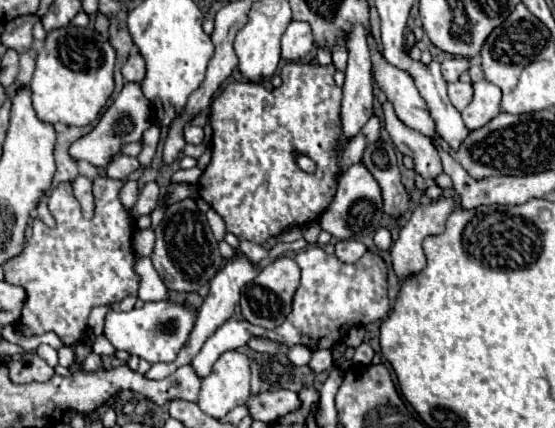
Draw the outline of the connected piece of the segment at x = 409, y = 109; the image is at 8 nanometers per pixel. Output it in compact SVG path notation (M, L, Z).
M368 38L372 50L374 64L374 80L386 92L388 100L394 104L394 112L402 124L424 134L434 136L434 120L430 120L430 112L426 108L426 100L422 100L412 76L396 66L390 66L382 54L378 54L374 38Z

